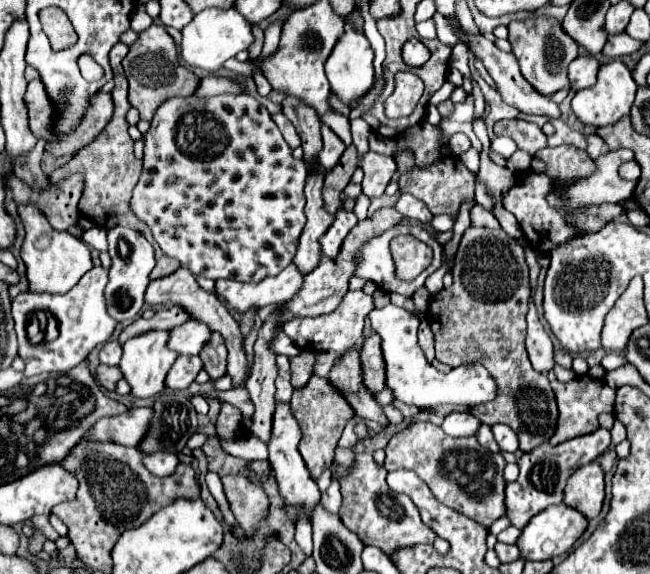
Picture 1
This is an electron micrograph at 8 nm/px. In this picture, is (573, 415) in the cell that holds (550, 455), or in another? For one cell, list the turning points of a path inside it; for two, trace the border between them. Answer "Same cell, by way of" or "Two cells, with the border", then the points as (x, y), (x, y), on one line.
Two cells, with the border (548, 442), (552, 445), (568, 442), (573, 438), (580, 438), (581, 436), (585, 436), (585, 434), (591, 434), (591, 432), (598, 430), (599, 427)

